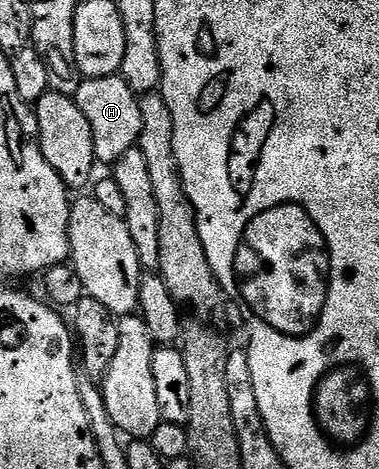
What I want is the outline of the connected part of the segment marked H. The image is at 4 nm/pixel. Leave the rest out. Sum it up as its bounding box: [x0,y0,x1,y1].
[72,74,142,164]

